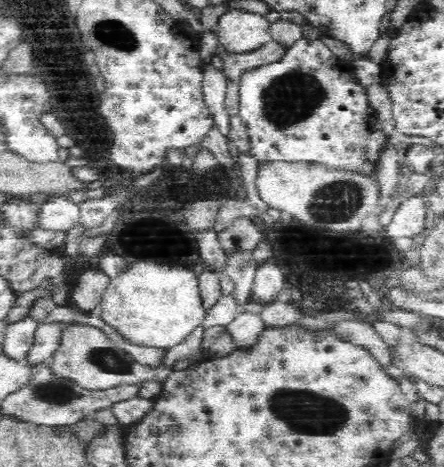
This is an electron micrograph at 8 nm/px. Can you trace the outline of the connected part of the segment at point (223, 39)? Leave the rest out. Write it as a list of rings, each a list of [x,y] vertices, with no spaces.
[[[230,11],[218,22],[220,46],[230,55],[243,55],[263,47],[270,39],[271,24],[265,17]]]

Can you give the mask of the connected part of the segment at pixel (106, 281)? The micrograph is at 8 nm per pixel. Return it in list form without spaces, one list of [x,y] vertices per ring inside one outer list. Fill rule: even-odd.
[[[102,269],[88,270],[78,278],[72,291],[72,304],[83,311],[90,311],[102,300],[103,292],[110,284],[111,277]]]

